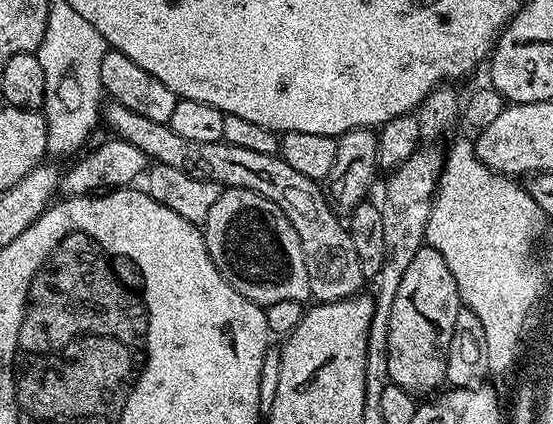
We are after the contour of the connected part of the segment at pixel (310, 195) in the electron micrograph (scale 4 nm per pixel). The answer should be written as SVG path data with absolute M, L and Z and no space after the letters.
M114 102L102 109L101 120L104 125L107 123L112 137L129 141L154 163L173 166L173 170L181 170L181 174L189 174L189 178L217 182L220 189L253 190L273 201L285 218L289 218L293 230L297 230L297 238L301 238L301 250L309 270L309 290L318 303L337 302L364 291L365 277L361 274L361 261L357 259L357 250L353 247L350 227L344 221L342 224L340 213L331 209L320 181L305 178L305 174L293 170L293 166L289 166L282 156L257 154L257 150L245 150L245 146L233 146L224 139L193 142L189 138L181 138L181 134L173 131L170 124L153 122Z

